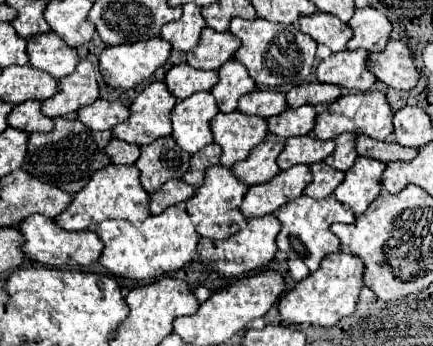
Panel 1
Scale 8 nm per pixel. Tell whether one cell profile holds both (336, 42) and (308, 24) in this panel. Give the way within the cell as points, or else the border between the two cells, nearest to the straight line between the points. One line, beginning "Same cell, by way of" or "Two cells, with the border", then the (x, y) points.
Same cell, by way of (327, 24)

